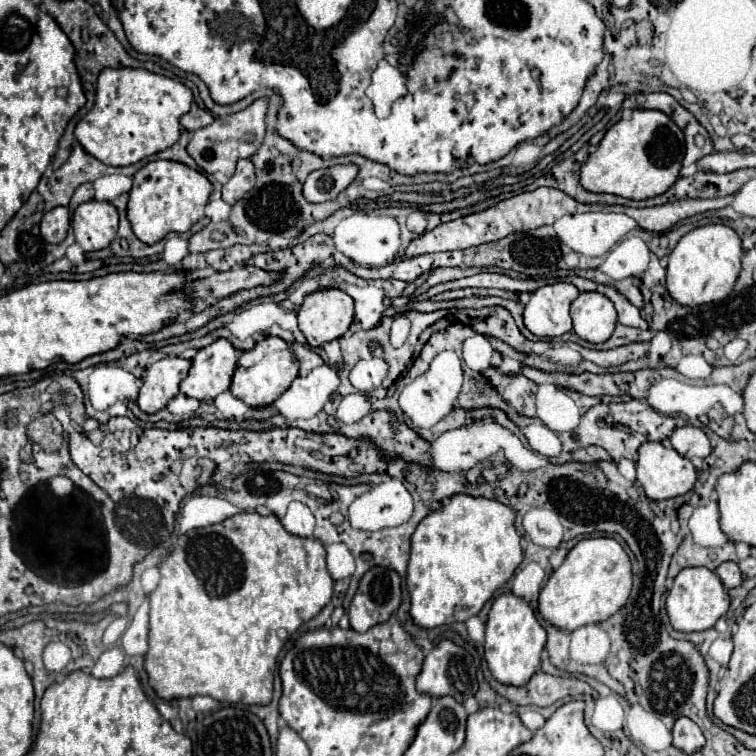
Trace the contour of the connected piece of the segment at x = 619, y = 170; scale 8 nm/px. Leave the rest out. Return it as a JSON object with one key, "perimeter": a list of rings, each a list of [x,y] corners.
{"perimeter":[[[636,108],[630,116],[608,128],[596,152],[588,156],[580,170],[580,184],[590,192],[608,192],[630,200],[654,198],[678,180],[684,152],[684,132],[668,114]]]}

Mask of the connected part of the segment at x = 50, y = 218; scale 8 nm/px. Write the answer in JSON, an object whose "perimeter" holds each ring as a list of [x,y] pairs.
{"perimeter":[[[56,206],[48,210],[40,222],[42,236],[50,244],[60,244],[66,238],[68,228],[70,228],[70,212],[66,206]]]}

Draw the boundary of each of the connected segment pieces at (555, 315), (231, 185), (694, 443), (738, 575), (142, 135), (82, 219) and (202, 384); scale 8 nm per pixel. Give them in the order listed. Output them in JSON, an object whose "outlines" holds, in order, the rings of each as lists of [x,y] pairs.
{"outlines":[[[[556,282],[532,292],[524,310],[526,328],[544,338],[556,338],[572,330],[570,304],[578,298],[578,288],[568,282]]],[[[238,160],[234,176],[222,188],[222,200],[226,200],[228,204],[236,204],[254,186],[254,182],[256,174],[252,160]]],[[[692,424],[676,428],[674,434],[670,436],[670,442],[672,442],[672,448],[684,458],[694,458],[694,456],[706,458],[712,452],[706,432]]],[[[728,560],[728,562],[722,562],[722,564],[716,568],[716,574],[720,576],[724,588],[728,588],[728,590],[742,584],[742,572],[740,572],[740,568],[738,568],[736,562],[730,562],[730,560]]],[[[104,68],[98,76],[94,108],[78,122],[74,134],[84,150],[110,166],[130,166],[156,152],[162,152],[180,138],[180,116],[190,110],[194,102],[192,90],[172,78],[152,74],[144,68]]],[[[82,202],[72,214],[72,228],[84,252],[106,248],[118,232],[118,210],[110,202]]],[[[218,338],[216,342],[200,348],[192,358],[192,368],[186,380],[180,384],[180,392],[202,402],[214,400],[218,394],[230,388],[236,362],[238,354],[232,342]]]]}

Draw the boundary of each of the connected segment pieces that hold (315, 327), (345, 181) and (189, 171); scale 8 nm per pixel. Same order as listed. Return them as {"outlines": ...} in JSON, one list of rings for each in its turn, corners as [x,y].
{"outlines":[[[[340,288],[310,292],[298,310],[298,328],[310,346],[340,338],[354,320],[354,300]]],[[[330,166],[324,170],[314,170],[304,182],[304,198],[312,202],[334,200],[354,178],[358,168]]],[[[154,160],[134,174],[134,184],[128,200],[128,220],[134,234],[146,242],[156,244],[170,232],[186,232],[204,216],[204,206],[210,198],[212,184],[200,170],[182,162]]]]}

